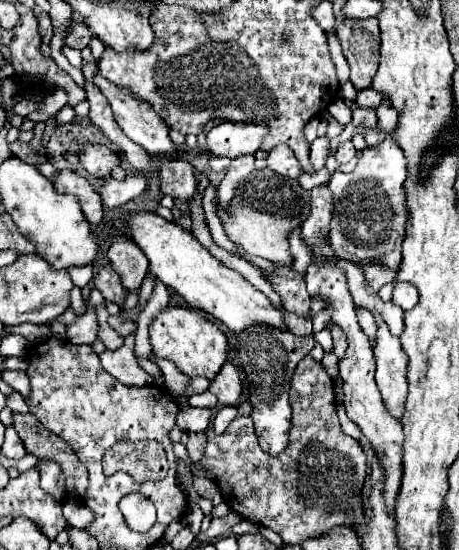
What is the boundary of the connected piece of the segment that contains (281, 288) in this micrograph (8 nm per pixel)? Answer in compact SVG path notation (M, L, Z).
M280 267L276 273L270 273L272 289L282 297L282 303L288 311L298 313L302 317L308 315L310 295L306 293L304 275L296 273L290 267Z

